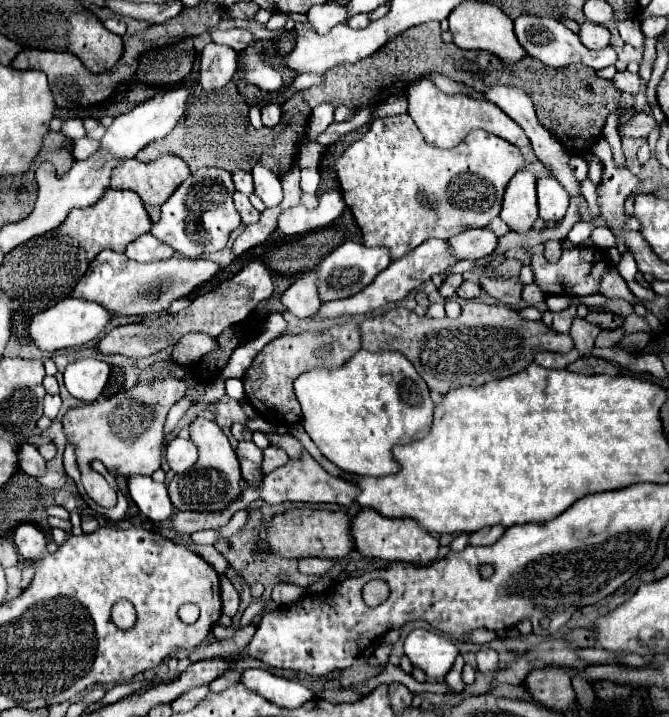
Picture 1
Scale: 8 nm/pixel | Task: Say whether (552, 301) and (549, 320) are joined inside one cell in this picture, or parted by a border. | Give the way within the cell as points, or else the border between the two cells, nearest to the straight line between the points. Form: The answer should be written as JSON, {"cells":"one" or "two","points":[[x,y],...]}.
{"cells":"two","points":[[549,309],[551,312],[556,313],[562,312],[563,310],[567,310],[567,308],[571,306],[572,297]]}

